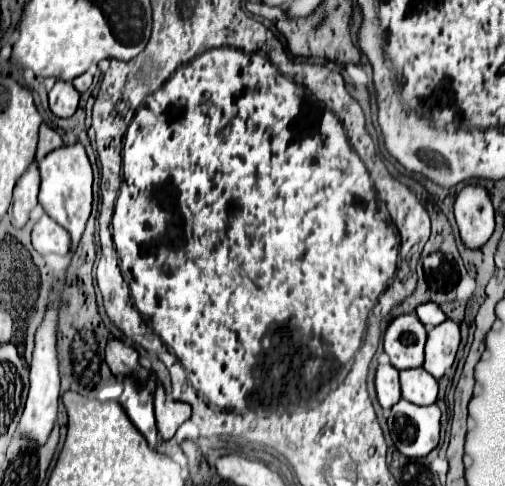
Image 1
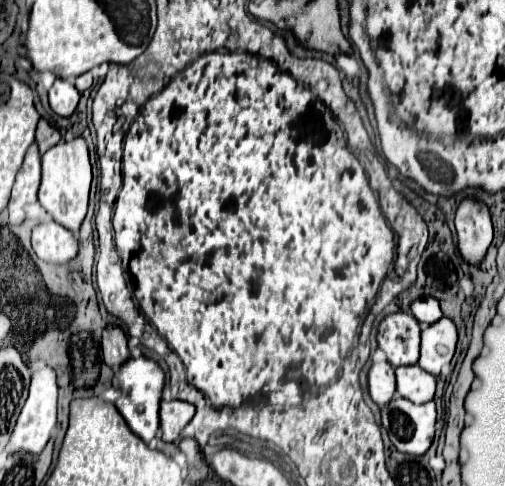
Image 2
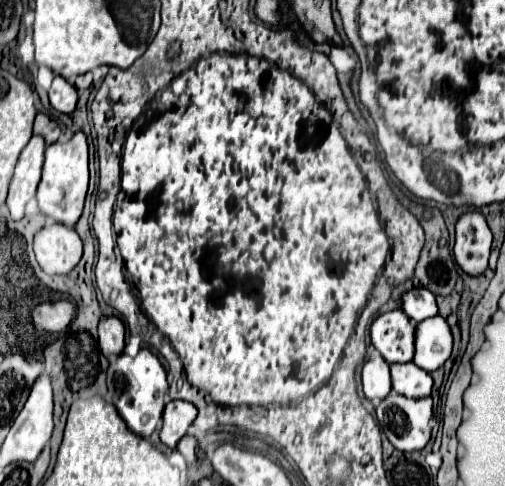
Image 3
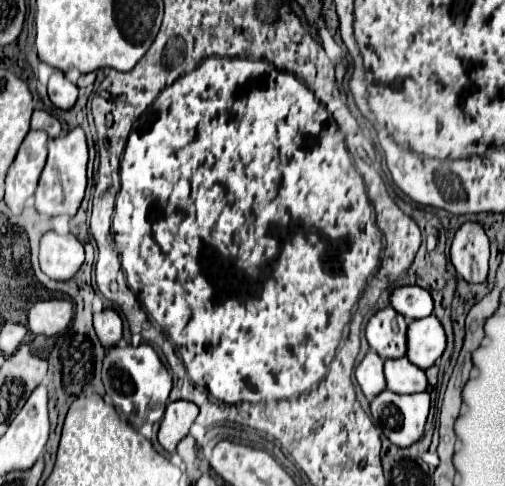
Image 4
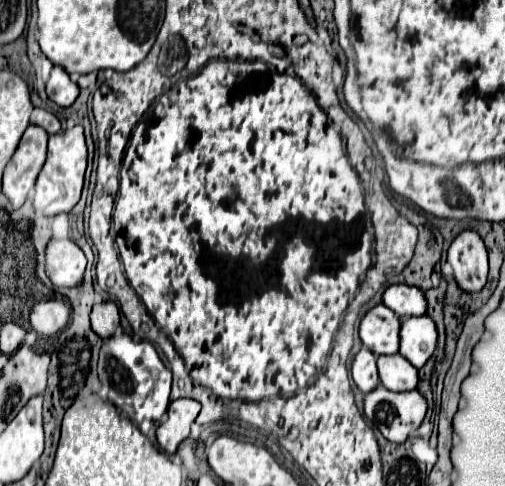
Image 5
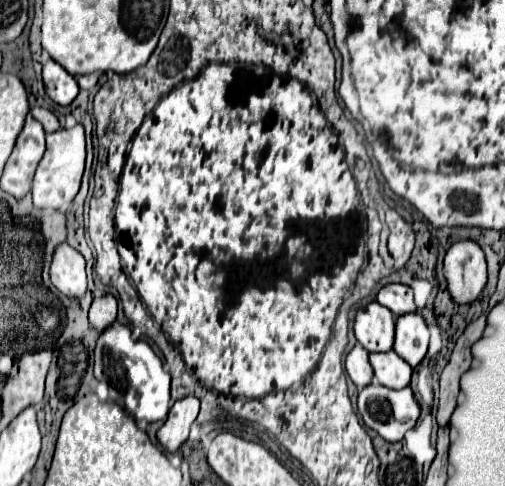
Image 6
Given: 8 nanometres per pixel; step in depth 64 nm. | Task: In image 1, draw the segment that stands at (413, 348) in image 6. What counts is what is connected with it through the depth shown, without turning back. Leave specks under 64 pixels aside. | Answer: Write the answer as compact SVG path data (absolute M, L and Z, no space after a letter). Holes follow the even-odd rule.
M444 320L436 328L432 328L426 336L428 338L424 346L422 368L430 372L436 380L440 380L456 358L456 350L460 344L460 328L452 320Z

